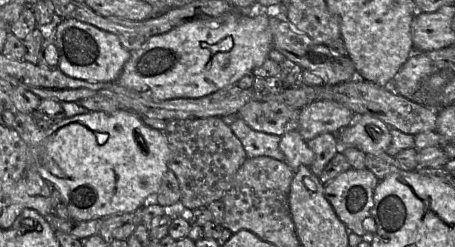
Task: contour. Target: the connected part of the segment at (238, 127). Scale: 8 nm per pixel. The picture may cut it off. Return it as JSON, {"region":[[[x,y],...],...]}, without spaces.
{"region":[[[241,117],[230,127],[241,141],[247,158],[267,156],[279,161],[286,161],[279,146],[281,137],[254,130]]]}

